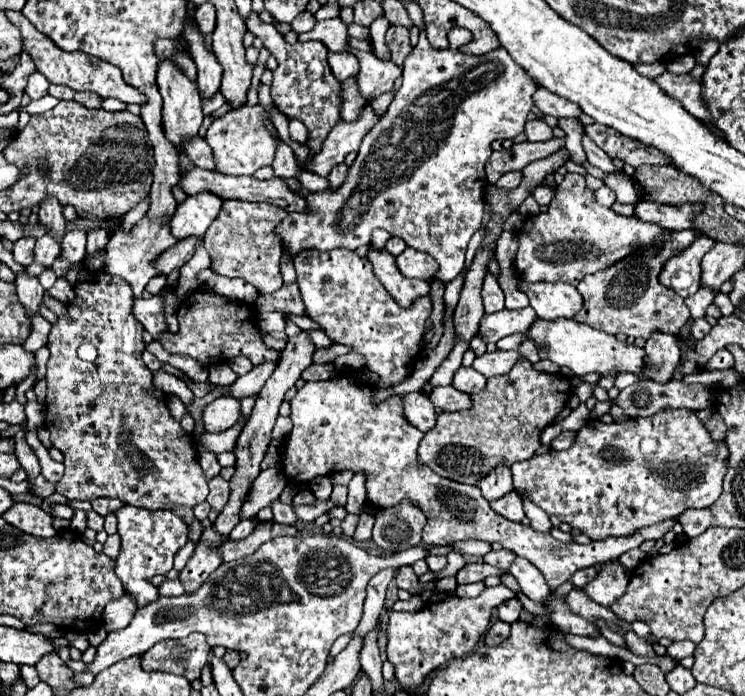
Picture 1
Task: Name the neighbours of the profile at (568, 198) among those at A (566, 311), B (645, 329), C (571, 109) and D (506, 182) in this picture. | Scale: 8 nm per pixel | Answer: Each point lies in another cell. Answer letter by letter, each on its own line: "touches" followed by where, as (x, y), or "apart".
A: touches (547, 281)
B: touches (621, 257)
C: apart
D: apart

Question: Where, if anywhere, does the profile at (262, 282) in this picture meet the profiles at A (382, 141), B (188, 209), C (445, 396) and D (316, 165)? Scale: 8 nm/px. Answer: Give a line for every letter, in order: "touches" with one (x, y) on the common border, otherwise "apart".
A: touches (277, 238)
B: touches (213, 219)
C: apart
D: apart

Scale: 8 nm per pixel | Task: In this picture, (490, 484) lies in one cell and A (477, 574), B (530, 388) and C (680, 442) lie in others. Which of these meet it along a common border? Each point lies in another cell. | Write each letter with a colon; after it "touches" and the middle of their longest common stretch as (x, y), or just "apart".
A: apart
B: touches (492, 471)
C: touches (511, 477)

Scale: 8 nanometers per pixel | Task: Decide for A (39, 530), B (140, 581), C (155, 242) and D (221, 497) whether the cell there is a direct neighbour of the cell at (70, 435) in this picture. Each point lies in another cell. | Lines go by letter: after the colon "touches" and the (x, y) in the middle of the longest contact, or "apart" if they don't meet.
A: apart
B: touches (146, 508)
C: touches (116, 276)
D: touches (208, 490)

